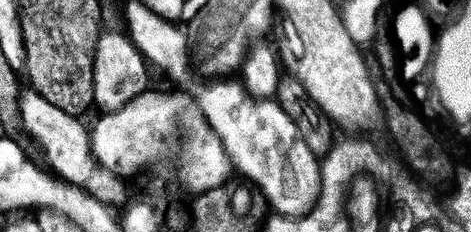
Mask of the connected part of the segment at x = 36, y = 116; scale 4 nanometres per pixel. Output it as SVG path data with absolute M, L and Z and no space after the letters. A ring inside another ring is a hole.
M35 91L27 92L22 98L24 125L30 136L36 141L41 154L45 155L48 166L61 180L84 188L89 195L108 205L113 204L114 197L120 193L121 180L112 172L105 171L88 161L90 147L84 135L84 127L68 112L52 104L49 98Z

